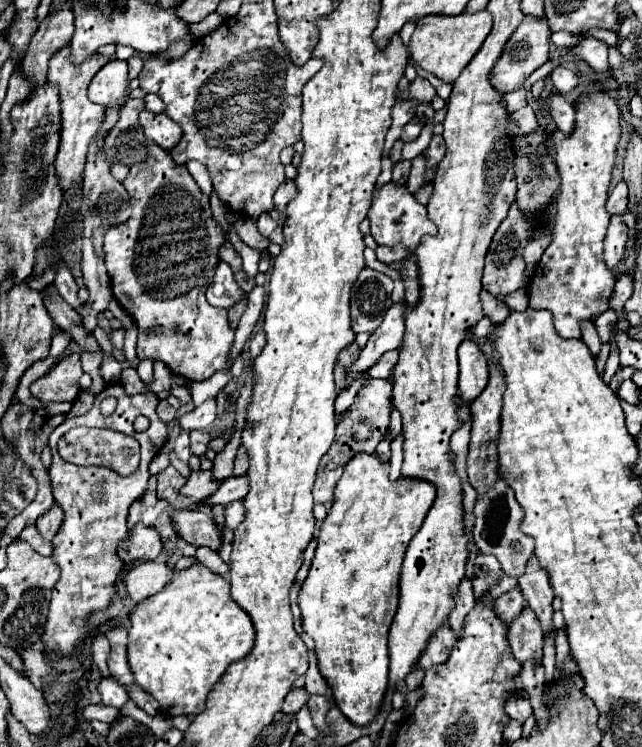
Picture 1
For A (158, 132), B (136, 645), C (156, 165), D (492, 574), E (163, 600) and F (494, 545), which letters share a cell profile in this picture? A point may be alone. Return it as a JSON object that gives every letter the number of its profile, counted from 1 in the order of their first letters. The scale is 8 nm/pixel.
{"A":1,"B":2,"C":3,"D":4,"E":2,"F":5}

